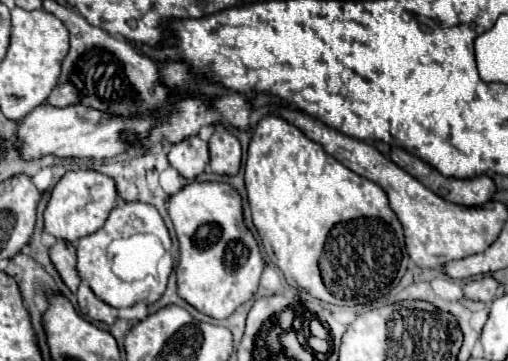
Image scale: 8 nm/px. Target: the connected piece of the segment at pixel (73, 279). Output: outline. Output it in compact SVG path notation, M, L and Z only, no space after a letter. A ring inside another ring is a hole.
M57 241L51 247L49 255L51 255L51 261L53 261L57 273L61 275L63 283L71 289L71 293L75 293L79 283L81 283L77 269L75 269L75 247L67 241Z

